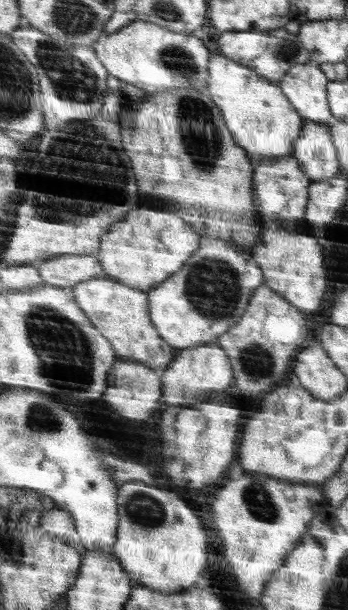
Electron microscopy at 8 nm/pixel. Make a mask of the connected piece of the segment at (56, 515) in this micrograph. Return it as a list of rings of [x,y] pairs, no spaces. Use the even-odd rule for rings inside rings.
[[[54,508],[53,510],[44,510],[41,518],[39,530],[50,533],[52,536],[65,538],[74,547],[77,547],[82,553],[88,553],[85,543],[79,534],[76,518],[65,509]]]

